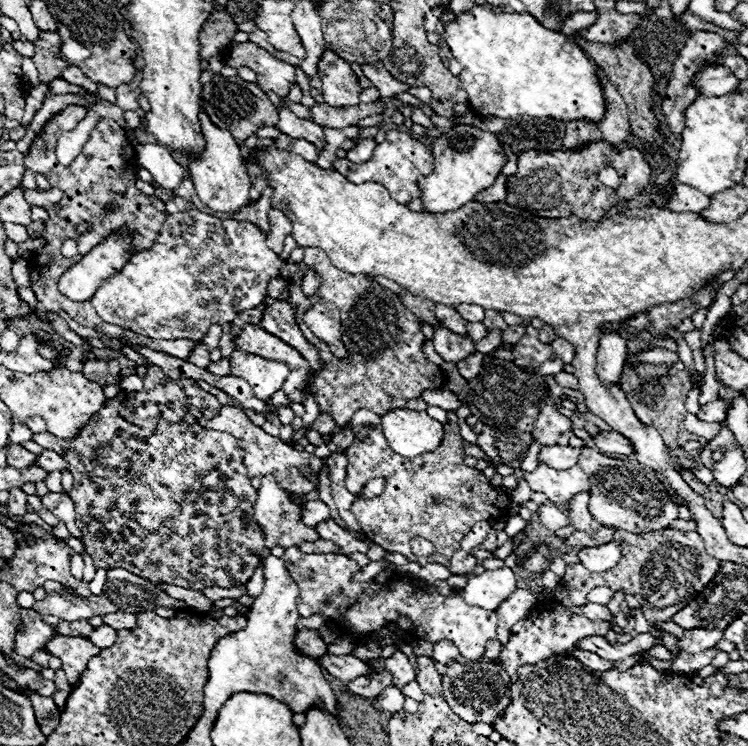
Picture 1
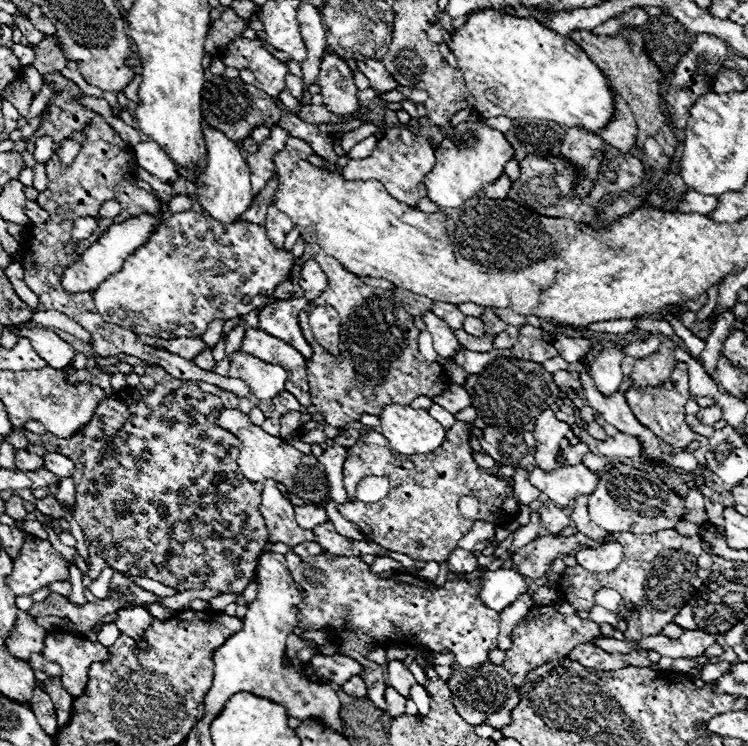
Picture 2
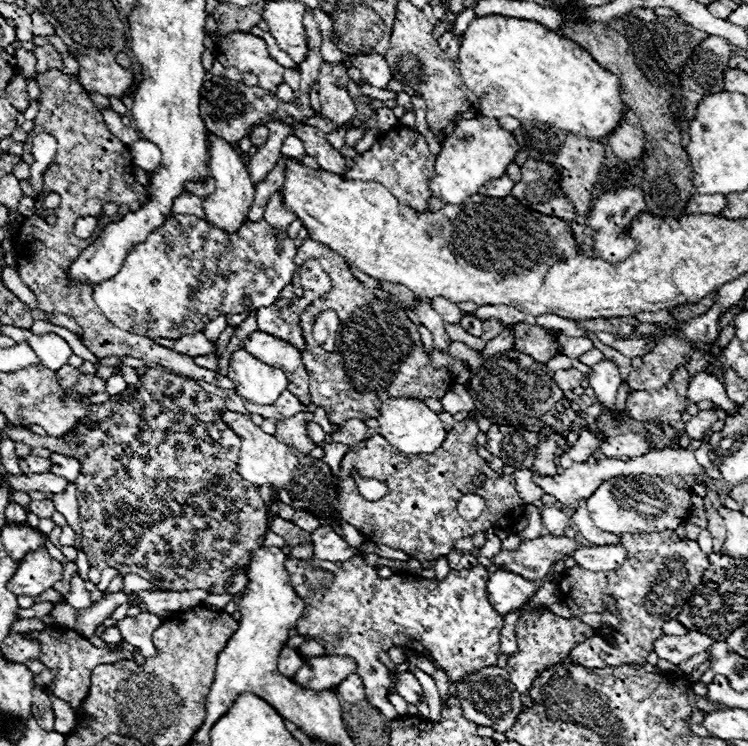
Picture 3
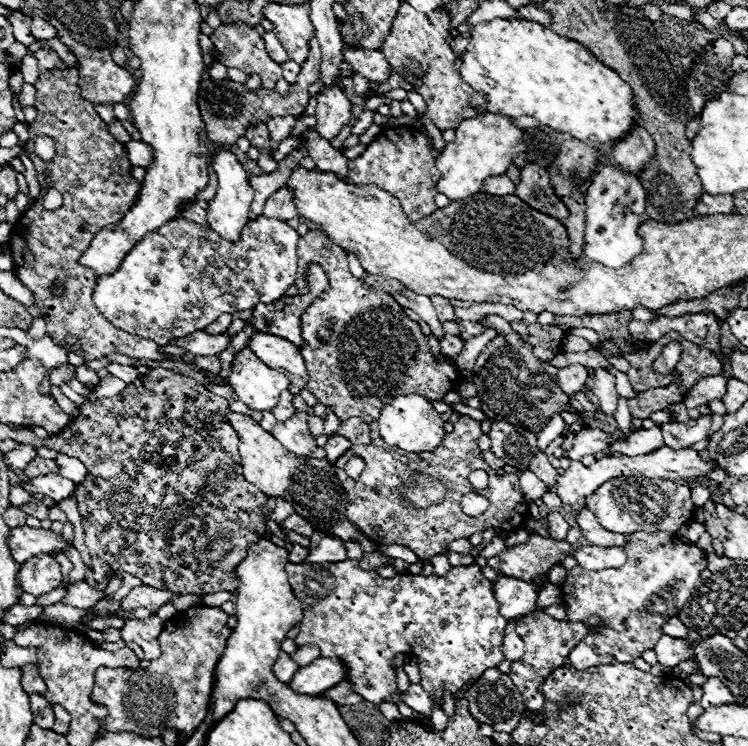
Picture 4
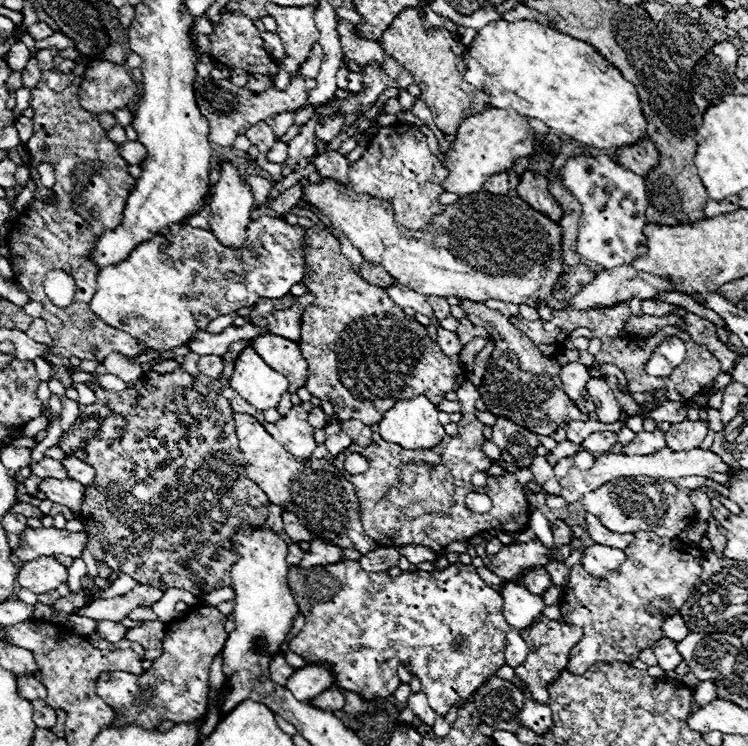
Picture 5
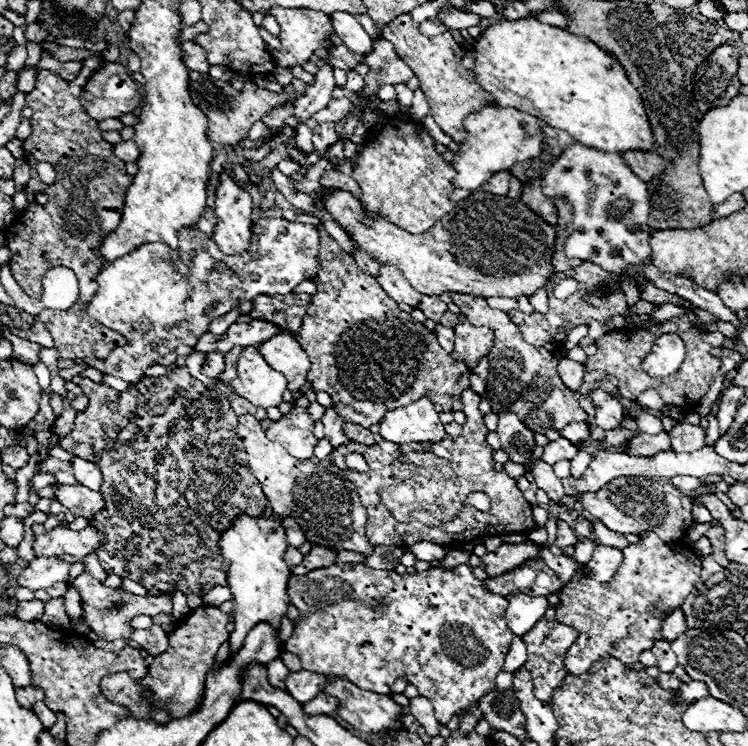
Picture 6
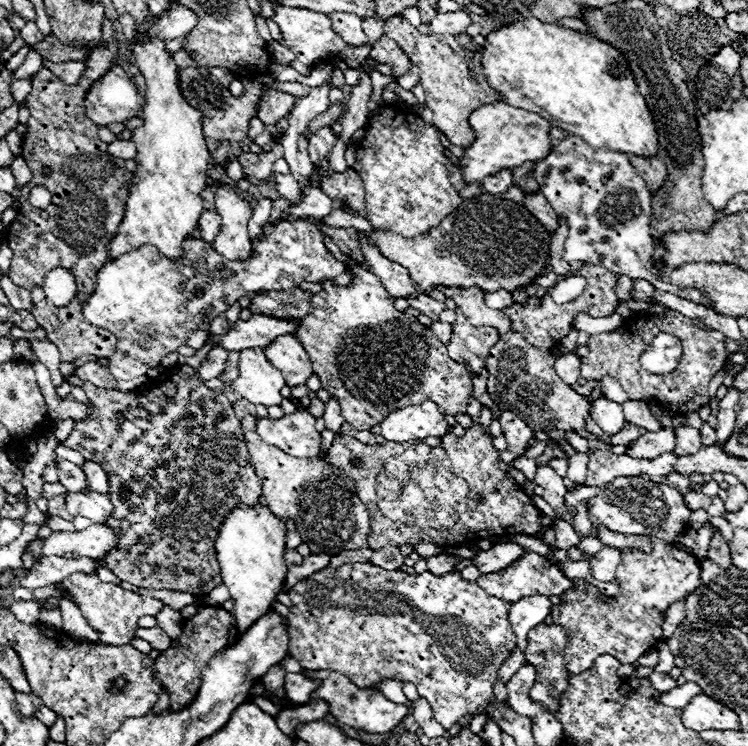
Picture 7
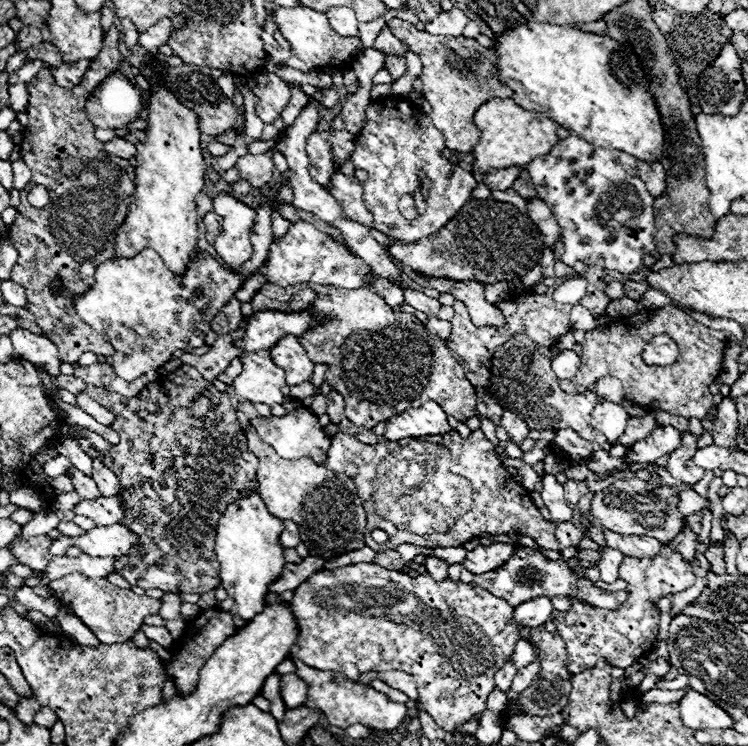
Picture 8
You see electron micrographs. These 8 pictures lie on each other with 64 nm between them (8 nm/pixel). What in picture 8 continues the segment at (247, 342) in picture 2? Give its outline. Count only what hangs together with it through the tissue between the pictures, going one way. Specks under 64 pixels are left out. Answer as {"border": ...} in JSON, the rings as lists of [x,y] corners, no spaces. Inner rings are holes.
{"border":[[[284,336],[284,340],[280,340],[276,348],[272,348],[270,356],[272,360],[276,360],[276,364],[280,364],[280,368],[284,368],[286,384],[298,386],[312,380],[314,364],[296,336]]]}

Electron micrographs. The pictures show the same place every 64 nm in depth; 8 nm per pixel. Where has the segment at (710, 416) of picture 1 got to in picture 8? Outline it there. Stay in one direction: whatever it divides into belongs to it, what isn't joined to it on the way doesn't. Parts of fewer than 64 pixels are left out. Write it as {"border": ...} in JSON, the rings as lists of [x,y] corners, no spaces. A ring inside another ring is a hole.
{"border":[[[684,432],[682,434],[682,446],[676,448],[676,452],[672,452],[668,458],[668,472],[674,478],[682,480],[684,484],[696,484],[704,476],[704,470],[692,470],[686,466],[686,462],[694,456],[696,450],[698,450],[696,438],[690,432]]]}

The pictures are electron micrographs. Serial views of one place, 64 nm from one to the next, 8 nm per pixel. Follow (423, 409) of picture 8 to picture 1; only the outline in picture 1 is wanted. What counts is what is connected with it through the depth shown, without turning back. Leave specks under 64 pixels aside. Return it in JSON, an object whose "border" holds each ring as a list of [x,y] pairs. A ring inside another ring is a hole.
{"border":[[[392,408],[382,414],[380,426],[392,450],[406,458],[436,450],[444,436],[444,428],[438,420],[430,418],[426,412],[408,408]]]}

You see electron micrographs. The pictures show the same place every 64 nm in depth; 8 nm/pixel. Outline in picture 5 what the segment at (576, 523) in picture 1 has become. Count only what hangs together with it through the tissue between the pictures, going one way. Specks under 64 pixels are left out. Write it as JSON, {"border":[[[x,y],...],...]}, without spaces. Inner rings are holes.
{"border":[[[586,514],[586,522],[584,528],[588,532],[588,536],[602,546],[610,546],[610,548],[620,548],[624,550],[626,546],[630,546],[634,542],[633,534],[616,534],[616,532],[608,532],[608,528],[604,528],[600,524],[600,520],[596,520],[596,516]]]}

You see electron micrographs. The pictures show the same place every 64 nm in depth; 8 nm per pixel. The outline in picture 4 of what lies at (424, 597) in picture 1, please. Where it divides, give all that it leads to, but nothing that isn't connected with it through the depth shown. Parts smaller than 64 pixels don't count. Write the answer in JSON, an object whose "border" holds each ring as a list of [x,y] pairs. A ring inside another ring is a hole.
{"border":[[[358,560],[326,562],[326,564],[286,564],[288,582],[292,592],[302,604],[302,626],[296,636],[296,646],[314,644],[322,658],[338,658],[346,668],[346,680],[354,686],[354,692],[364,700],[378,704],[380,712],[390,720],[400,720],[396,704],[388,704],[386,698],[396,692],[394,656],[406,654],[418,658],[418,670],[422,686],[430,700],[438,706],[444,704],[444,690],[450,694],[462,692],[468,684],[476,682],[484,670],[496,668],[502,660],[502,640],[506,620],[500,616],[492,584],[482,576],[480,566],[452,566],[446,576],[422,576],[422,574],[398,574],[394,578],[382,578],[374,570],[362,570]]]}

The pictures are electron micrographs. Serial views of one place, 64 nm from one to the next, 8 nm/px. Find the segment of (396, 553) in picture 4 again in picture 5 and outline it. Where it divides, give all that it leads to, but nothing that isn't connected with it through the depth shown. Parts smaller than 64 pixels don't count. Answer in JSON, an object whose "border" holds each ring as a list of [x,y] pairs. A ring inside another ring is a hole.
{"border":[[[408,544],[408,546],[400,546],[398,552],[402,556],[406,556],[412,564],[418,564],[418,562],[436,562],[440,554],[446,554],[446,550],[440,550],[440,552],[434,552],[432,548],[428,546],[418,546],[418,544]]]}

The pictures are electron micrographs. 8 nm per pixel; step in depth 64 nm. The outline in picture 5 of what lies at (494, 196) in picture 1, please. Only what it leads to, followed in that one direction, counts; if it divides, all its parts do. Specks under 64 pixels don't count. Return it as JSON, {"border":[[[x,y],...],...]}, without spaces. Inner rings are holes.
{"border":[[[500,172],[500,174],[490,176],[482,188],[492,194],[508,194],[508,174]]]}

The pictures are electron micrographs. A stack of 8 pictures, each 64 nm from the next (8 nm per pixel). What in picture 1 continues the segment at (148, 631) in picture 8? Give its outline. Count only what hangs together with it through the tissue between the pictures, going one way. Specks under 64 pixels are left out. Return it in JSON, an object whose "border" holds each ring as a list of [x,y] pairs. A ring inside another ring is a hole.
{"border":[[[114,612],[104,616],[104,624],[116,628],[116,630],[134,630],[138,624],[138,614],[134,612]]]}

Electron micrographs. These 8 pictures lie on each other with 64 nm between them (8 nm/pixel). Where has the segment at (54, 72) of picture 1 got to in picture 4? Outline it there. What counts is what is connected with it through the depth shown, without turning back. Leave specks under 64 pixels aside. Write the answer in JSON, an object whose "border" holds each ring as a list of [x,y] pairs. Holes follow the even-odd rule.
{"border":[[[40,48],[34,52],[34,58],[38,60],[38,68],[40,72],[44,70],[52,70],[52,68],[60,68],[60,70],[66,70],[66,62],[52,50],[52,48]]]}

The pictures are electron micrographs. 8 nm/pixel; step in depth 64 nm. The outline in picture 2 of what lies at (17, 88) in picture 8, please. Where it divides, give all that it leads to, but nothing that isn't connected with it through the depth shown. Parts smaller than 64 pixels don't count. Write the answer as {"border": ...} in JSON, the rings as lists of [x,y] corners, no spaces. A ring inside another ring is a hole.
{"border":[[[12,44],[12,52],[16,54],[16,58],[20,60],[22,68],[26,66],[32,66],[34,62],[34,50],[30,46],[22,46],[22,44]]]}

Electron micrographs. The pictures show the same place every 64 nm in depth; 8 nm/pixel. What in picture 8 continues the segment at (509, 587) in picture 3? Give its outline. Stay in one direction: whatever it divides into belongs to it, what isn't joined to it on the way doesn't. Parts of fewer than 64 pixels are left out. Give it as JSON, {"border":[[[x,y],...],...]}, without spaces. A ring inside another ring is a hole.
{"border":[[[540,598],[540,600],[528,600],[528,604],[520,604],[514,608],[514,618],[516,622],[526,624],[526,627],[535,628],[544,626],[554,612],[554,606],[550,598]],[[518,640],[516,642],[516,650],[514,650],[514,654],[510,656],[510,660],[512,660],[512,664],[516,666],[516,668],[524,668],[528,662],[532,662],[534,660],[534,652],[532,652],[532,648],[528,648],[528,642],[526,640]]]}

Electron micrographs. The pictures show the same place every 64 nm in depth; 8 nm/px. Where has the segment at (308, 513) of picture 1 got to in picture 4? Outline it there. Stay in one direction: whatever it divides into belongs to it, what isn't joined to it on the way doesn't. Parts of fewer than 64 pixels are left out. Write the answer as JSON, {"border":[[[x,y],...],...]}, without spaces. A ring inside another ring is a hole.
{"border":[[[298,514],[288,516],[288,518],[282,522],[282,528],[284,528],[284,530],[292,530],[292,532],[296,532],[296,534],[302,534],[302,536],[306,536],[306,538],[310,538],[312,532],[314,532],[314,528],[312,528],[302,516],[298,516]]]}

